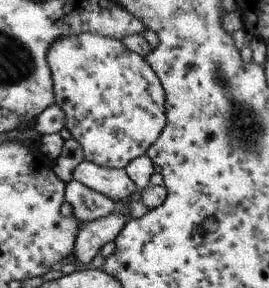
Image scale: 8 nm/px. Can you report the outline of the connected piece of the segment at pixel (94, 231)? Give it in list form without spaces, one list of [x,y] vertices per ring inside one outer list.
[[[117,210],[112,211],[106,217],[100,217],[100,219],[88,221],[86,225],[82,225],[74,245],[73,255],[78,261],[77,265],[81,269],[89,267],[96,253],[99,253],[106,243],[114,242],[114,239],[118,237],[127,219],[126,215]]]

